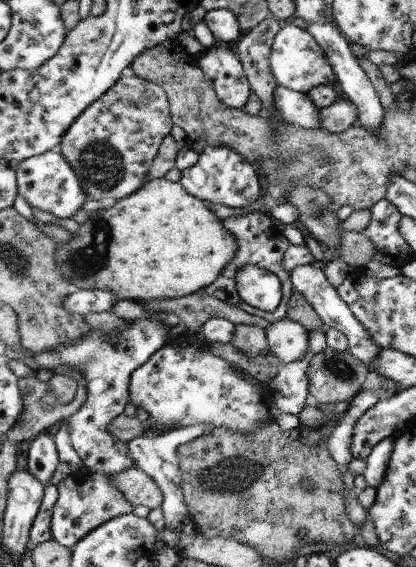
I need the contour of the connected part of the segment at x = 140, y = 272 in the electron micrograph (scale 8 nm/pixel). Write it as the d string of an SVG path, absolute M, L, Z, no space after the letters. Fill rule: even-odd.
M165 177L152 179L133 195L110 208L92 211L88 219L73 233L72 239L57 246L58 272L82 290L113 293L117 300L140 303L156 298L177 299L210 286L237 251L235 236L229 233L213 211L200 199L189 195L180 182Z

